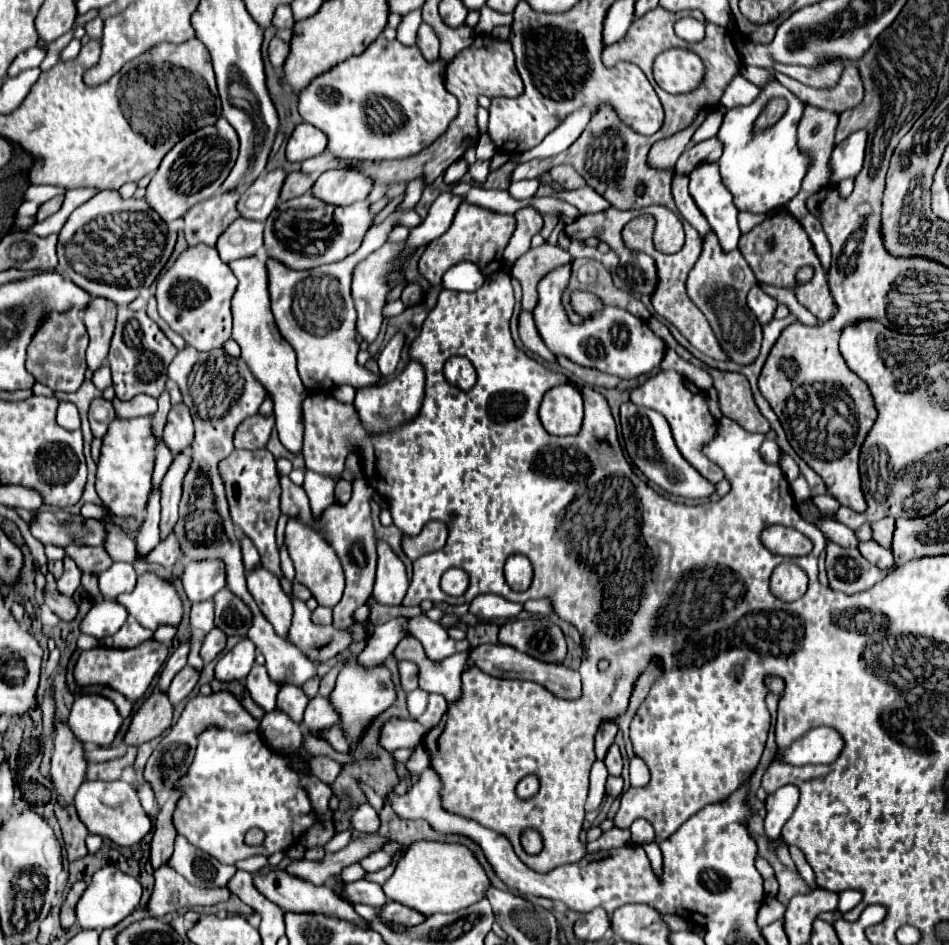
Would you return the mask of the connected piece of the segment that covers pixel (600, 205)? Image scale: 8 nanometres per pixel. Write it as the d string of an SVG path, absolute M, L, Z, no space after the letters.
M543 186L543 188L539 188L537 196L555 196L555 198L561 198L561 200L573 204L575 208L579 208L580 214L595 214L595 212L607 210L611 206L605 198L601 198L601 194L597 194L589 186L583 186L579 190L571 190L571 192L553 192L549 186Z

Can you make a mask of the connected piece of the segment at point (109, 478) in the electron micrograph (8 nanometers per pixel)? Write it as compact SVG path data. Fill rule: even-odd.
M151 418L119 420L109 426L103 436L101 458L97 464L97 494L109 512L117 518L139 518L145 514L147 496L151 490L151 474L155 464L155 436Z

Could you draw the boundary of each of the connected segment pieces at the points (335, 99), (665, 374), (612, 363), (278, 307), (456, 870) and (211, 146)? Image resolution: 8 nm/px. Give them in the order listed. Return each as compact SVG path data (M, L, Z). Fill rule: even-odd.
M379 36L363 54L351 56L345 62L333 66L331 70L313 78L299 92L299 114L305 122L317 126L329 136L329 152L337 158L349 160L389 160L389 158L407 158L421 152L425 146L433 144L451 124L459 112L457 98L449 94L443 86L445 64L443 60L427 62L417 46L405 46L397 40L389 42L385 36ZM367 108L375 110L377 120L387 118L387 126L373 122L373 114Z
M661 370L659 374L651 376L645 384L637 386L631 392L631 402L637 404L637 406L653 408L653 410L661 412L667 418L667 422L669 422L669 426L673 430L673 438L677 442L679 452L683 454L683 458L695 470L699 470L701 476L705 476L713 484L717 484L717 482L721 482L725 478L723 470L717 464L713 464L711 460L707 460L703 456L703 452L701 452L703 444L707 444L709 440L713 440L715 430L717 430L717 420L709 412L707 398L705 398L705 392L701 388L697 388L693 382L689 382L685 376L681 376L675 370Z
M561 266L553 270L553 274L547 274L539 284L539 304L533 310L533 316L547 348L555 356L567 356L569 360L581 366L595 368L619 378L637 378L641 374L653 372L665 356L665 342L659 336L655 336L641 318L629 314L623 308L603 304L601 298L597 298L593 292L573 290L571 306L579 316L583 316L583 324L573 326L569 322L561 306L561 294L567 286L569 274L571 274L571 268Z
M414 209L393 212L385 218L385 222L373 226L363 244L361 250L355 254L349 254L347 258L323 264L313 270L289 270L285 264L275 262L273 258L267 258L267 276L269 276L269 296L271 296L271 310L275 314L275 322L279 326L281 336L293 346L297 352L297 370L299 376L309 392L329 392L335 386L349 384L353 388L363 386L375 386L379 384L381 376L373 374L371 370L357 364L357 312L351 298L351 270L361 258L367 258L371 252L375 252L381 244L387 240L387 230L393 230L395 224L402 224L408 228L415 228L421 224L421 218ZM309 316L309 318L307 318ZM321 322L321 324L319 324ZM307 328L319 328L319 334L313 334Z
M419 840L407 848L393 876L383 884L383 892L389 900L429 916L437 912L457 912L469 908L485 898L485 890L489 886L491 880L487 878L485 868L467 846Z
M221 116L217 124L187 134L181 142L173 146L173 150L163 158L161 166L151 178L145 200L165 222L181 218L193 204L203 202L217 192L217 188L223 184L229 170L233 168L233 162L237 160L237 152L239 152L237 132Z

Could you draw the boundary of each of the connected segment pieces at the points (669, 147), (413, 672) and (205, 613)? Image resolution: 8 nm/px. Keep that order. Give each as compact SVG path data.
M703 112L703 114L697 118L697 122L695 122L693 128L685 128L683 132L675 134L675 136L671 136L671 138L659 140L659 142L653 146L653 150L649 152L649 164L653 164L655 168L667 168L667 166L671 168L671 166L675 166L677 158L679 158L681 152L689 146L693 132L695 132L697 126L705 120L705 116L707 116L707 112Z
M405 660L399 662L399 674L401 674L401 684L403 684L403 688L407 692L417 688L417 674L419 674L419 670L417 670L415 662L405 662Z
M213 600L193 604L193 608L191 608L191 626L201 634L207 634L209 630L213 630L215 628L213 610L215 610Z

